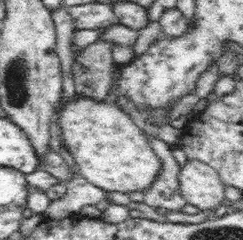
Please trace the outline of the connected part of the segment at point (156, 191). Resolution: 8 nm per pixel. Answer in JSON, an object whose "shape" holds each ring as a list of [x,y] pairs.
{"shape":[[[148,135],[148,138],[153,152],[162,162],[162,169],[152,187],[143,193],[144,203],[155,209],[165,208],[171,212],[180,212],[188,204],[179,190],[178,176],[181,167],[174,159],[170,145],[158,137]]]}

